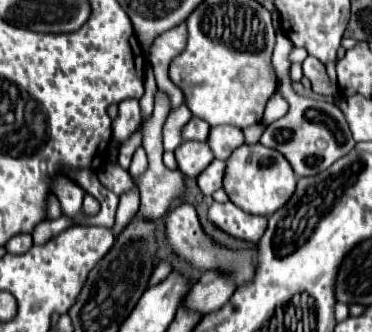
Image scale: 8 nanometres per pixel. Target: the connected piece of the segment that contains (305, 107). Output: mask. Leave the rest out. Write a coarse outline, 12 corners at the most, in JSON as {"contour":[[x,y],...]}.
{"contour":[[278,34],[272,66],[290,104],[260,144],[316,176],[356,146],[338,106],[296,94],[292,42]]}

